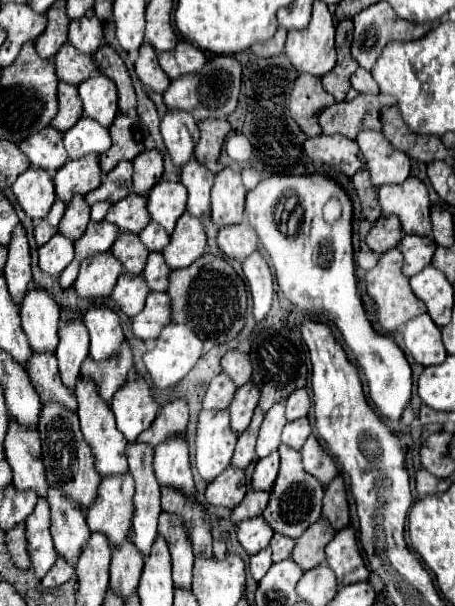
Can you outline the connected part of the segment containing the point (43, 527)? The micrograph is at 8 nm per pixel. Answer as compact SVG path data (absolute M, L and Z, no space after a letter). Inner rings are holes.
M38 500L34 512L24 522L26 542L28 542L26 548L28 548L28 554L32 560L32 570L38 580L42 580L46 576L46 572L52 568L52 564L56 562L56 552L52 546L48 522L50 522L48 502Z

